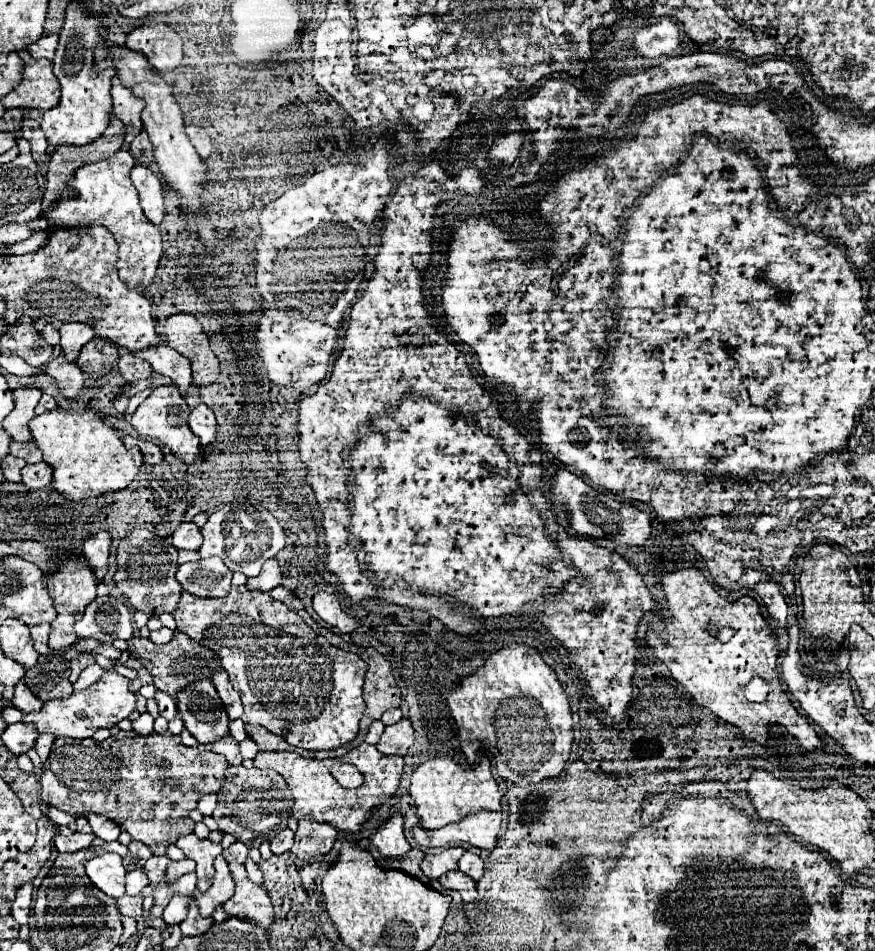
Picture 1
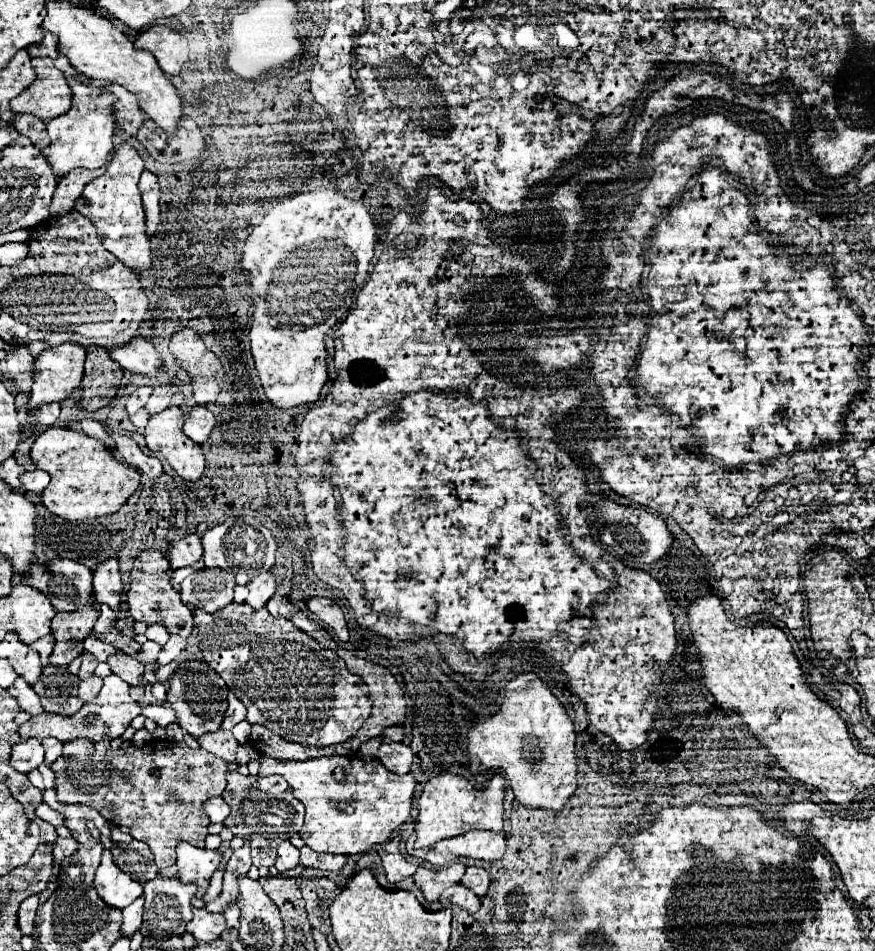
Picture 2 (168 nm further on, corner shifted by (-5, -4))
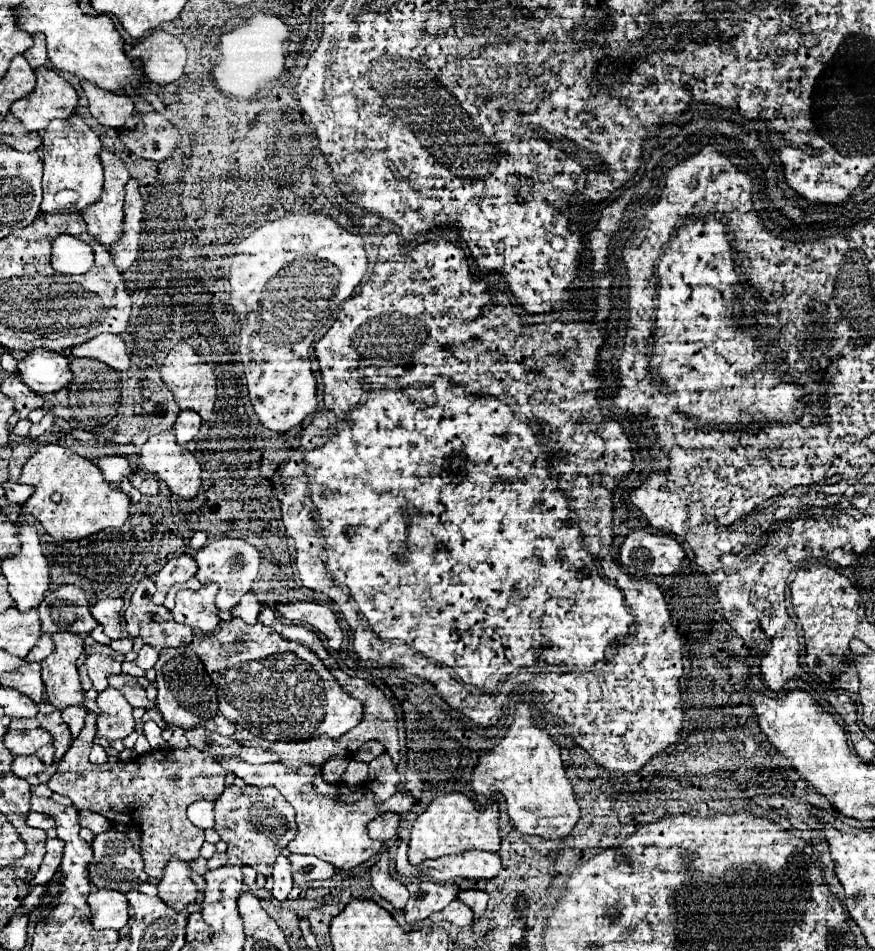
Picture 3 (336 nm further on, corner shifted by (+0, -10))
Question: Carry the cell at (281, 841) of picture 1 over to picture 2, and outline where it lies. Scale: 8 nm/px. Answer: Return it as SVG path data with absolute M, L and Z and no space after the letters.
M284 840L284 842L278 846L278 858L276 858L276 864L274 864L274 866L276 866L278 872L282 874L282 872L294 868L294 866L300 862L298 856L300 856L298 848L296 848L294 844L290 844L288 840Z

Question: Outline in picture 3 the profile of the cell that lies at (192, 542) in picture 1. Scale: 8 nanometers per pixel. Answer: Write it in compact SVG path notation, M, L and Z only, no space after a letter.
M181 554L173 560L169 560L155 576L155 586L157 586L157 592L153 596L153 602L155 604L163 604L167 592L175 586L175 584L181 584L181 582L187 582L189 578L193 578L197 572L197 564L191 556L187 554Z

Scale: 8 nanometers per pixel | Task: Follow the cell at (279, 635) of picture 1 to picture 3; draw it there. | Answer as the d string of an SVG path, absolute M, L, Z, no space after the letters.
M237 618L229 622L219 622L217 628L209 634L197 632L191 642L191 648L197 652L197 656L201 656L207 674L217 686L219 712L227 720L239 724L255 736L261 736L271 742L299 742L311 740L313 736L321 734L337 738L361 722L361 702L341 690L341 686L323 666L323 662L303 644L285 640L265 624L257 622L249 626Z

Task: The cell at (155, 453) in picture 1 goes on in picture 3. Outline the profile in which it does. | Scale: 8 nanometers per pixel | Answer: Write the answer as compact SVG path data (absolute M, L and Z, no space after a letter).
M135 474L131 478L131 484L133 484L133 488L137 488L141 494L147 494L147 496L155 496L159 492L159 486L155 480L145 480L139 474Z

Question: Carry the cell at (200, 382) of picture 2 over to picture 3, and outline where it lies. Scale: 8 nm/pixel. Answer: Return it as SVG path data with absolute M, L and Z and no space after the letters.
M177 344L175 350L171 350L161 366L161 380L165 386L173 392L173 398L181 410L193 410L197 412L203 420L209 420L213 414L217 390L215 390L215 374L213 368L205 362L201 362L199 354L187 346L187 344Z

